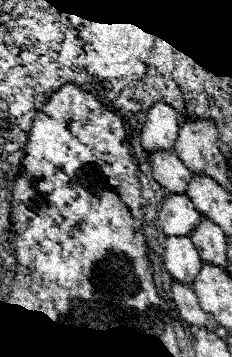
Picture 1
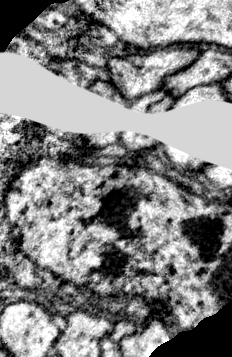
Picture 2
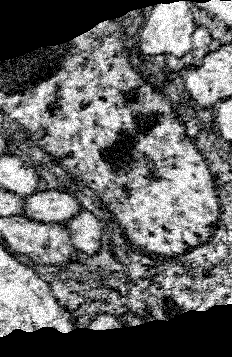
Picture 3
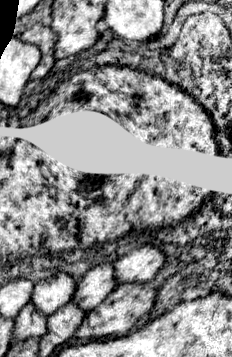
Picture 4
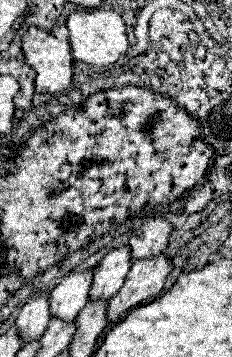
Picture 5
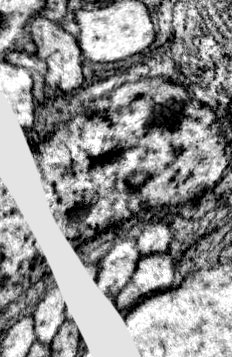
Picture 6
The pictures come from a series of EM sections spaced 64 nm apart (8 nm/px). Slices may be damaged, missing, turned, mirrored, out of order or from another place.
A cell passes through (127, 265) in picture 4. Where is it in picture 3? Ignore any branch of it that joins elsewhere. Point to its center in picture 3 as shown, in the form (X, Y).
(87, 232)

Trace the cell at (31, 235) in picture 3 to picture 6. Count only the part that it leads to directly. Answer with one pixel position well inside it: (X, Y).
(157, 272)

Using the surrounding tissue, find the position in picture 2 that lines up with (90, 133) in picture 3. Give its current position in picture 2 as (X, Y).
(155, 216)

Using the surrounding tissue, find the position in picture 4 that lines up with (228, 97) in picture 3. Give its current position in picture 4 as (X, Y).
(100, 12)

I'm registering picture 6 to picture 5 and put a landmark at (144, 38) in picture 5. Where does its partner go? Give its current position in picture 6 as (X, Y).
(165, 26)

